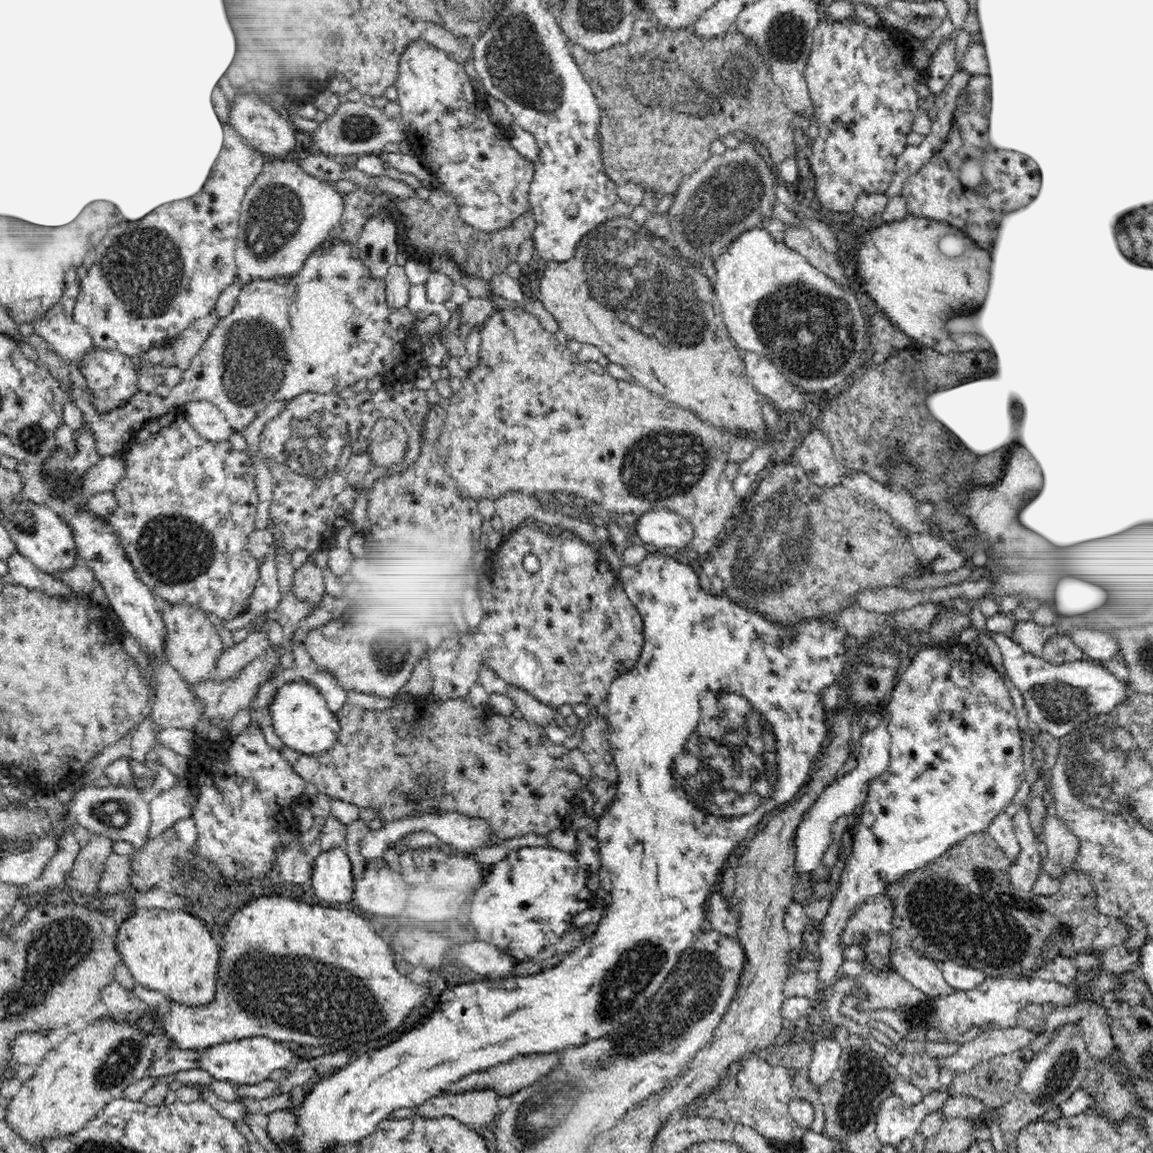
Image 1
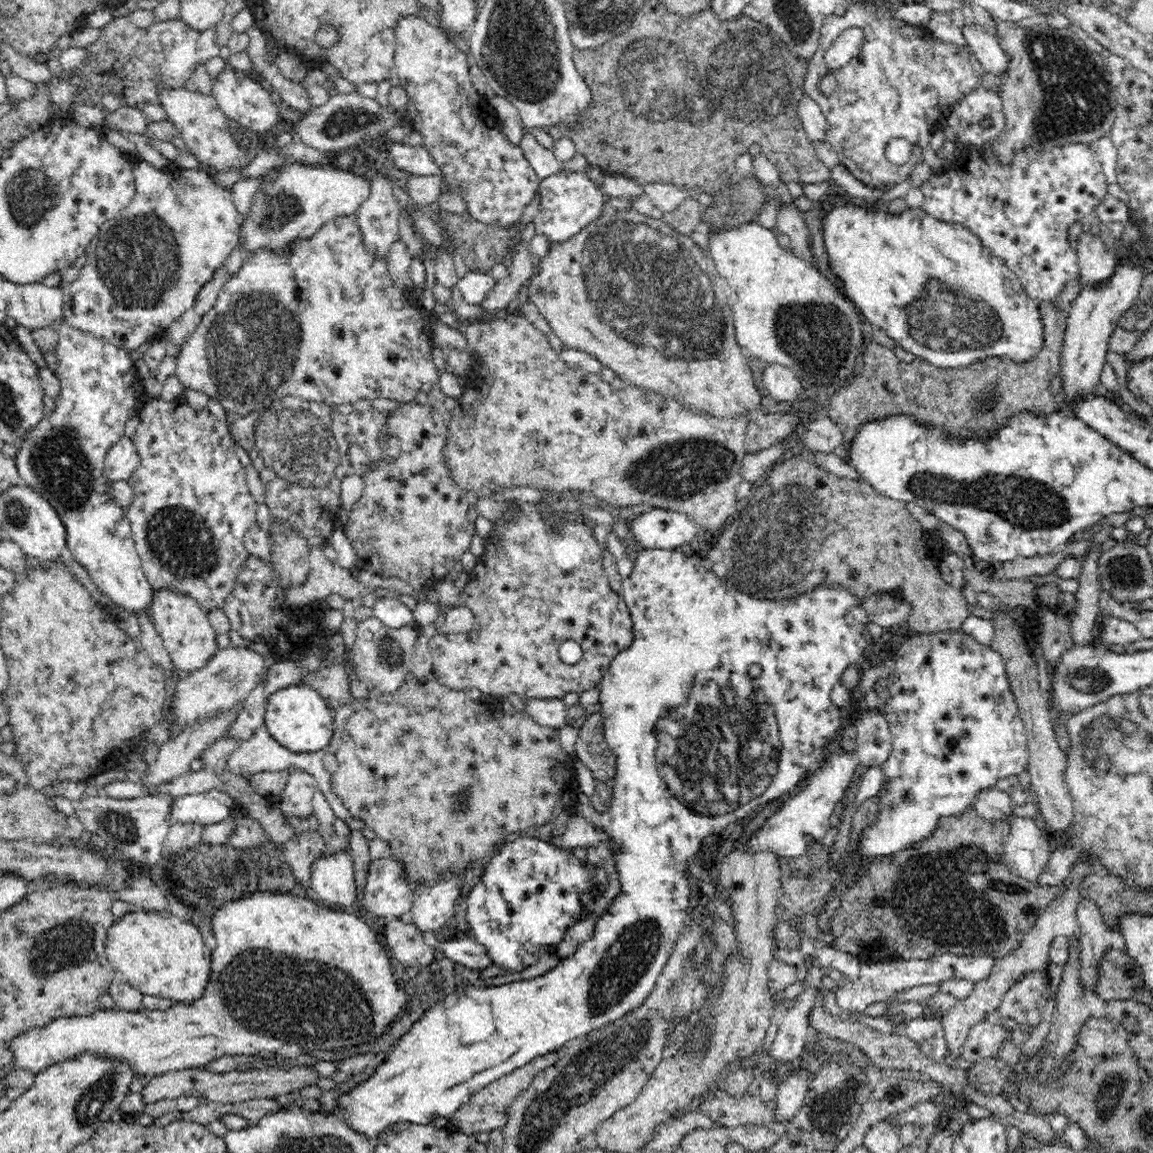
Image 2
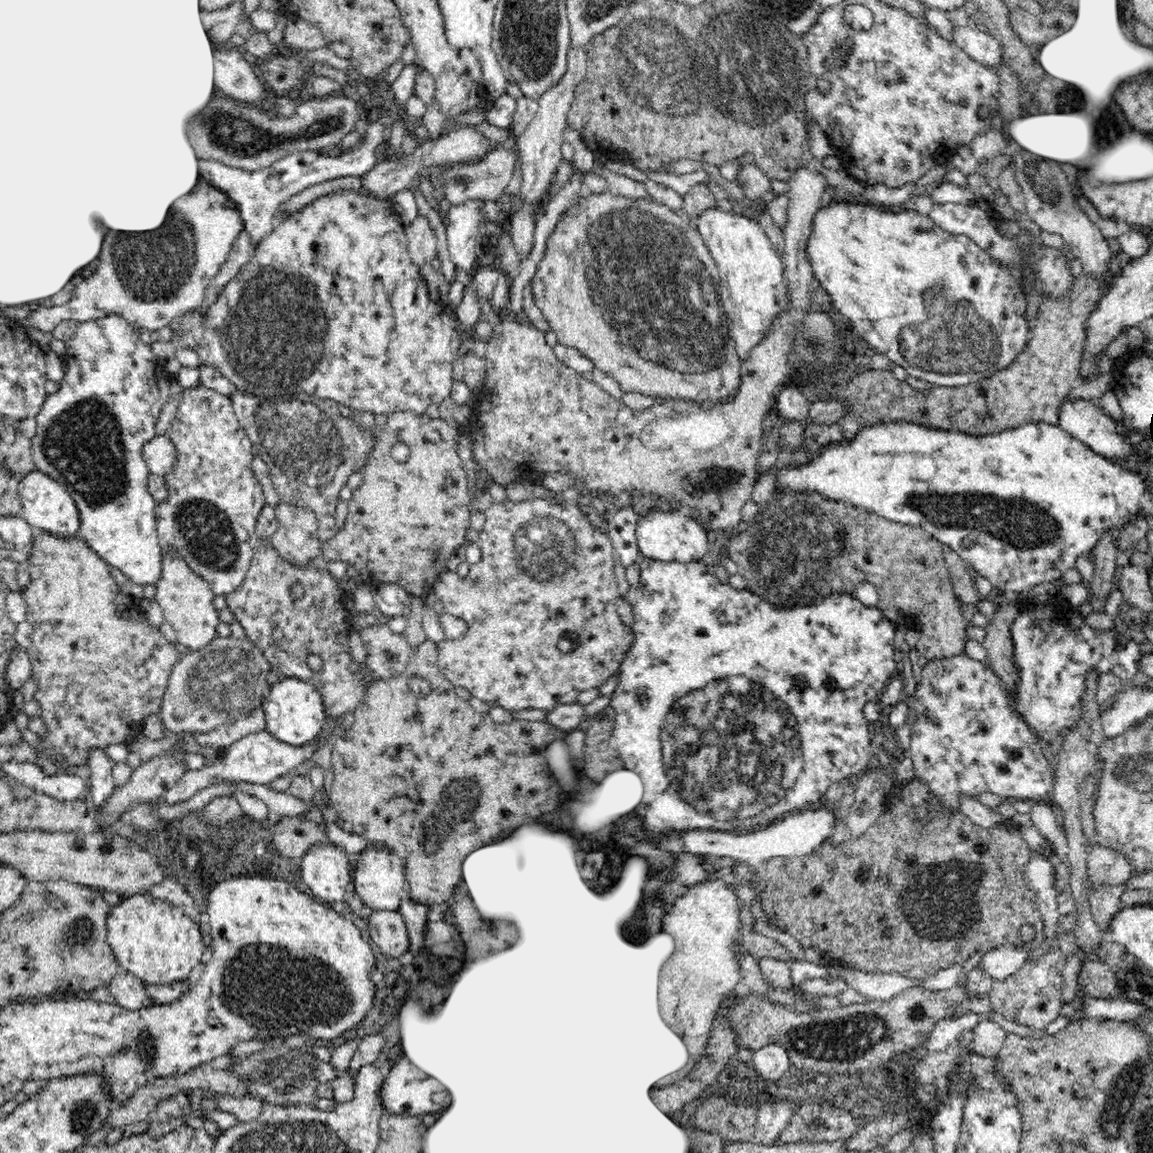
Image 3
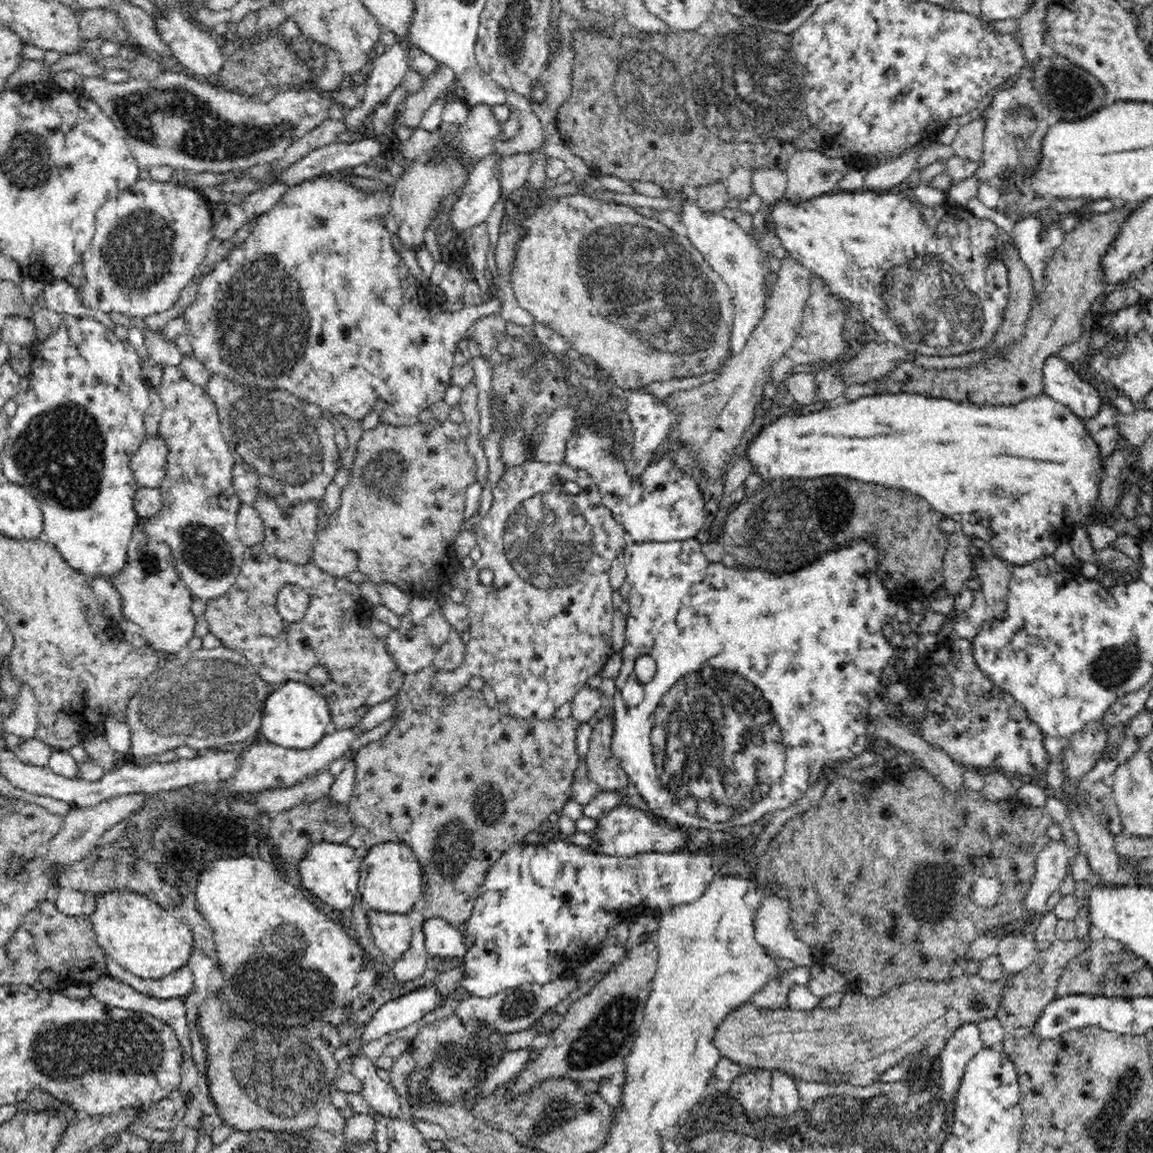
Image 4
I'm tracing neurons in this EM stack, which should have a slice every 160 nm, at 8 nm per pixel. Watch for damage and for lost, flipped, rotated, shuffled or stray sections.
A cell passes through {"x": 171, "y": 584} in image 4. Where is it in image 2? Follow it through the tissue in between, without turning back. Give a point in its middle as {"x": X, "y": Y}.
{"x": 186, "y": 629}

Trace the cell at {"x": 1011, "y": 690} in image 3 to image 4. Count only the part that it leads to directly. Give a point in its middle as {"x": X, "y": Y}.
{"x": 994, "y": 573}

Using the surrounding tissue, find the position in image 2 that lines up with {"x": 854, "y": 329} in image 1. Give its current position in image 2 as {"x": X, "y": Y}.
{"x": 862, "y": 336}

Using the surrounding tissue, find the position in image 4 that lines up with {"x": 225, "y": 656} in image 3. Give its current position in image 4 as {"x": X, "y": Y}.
{"x": 213, "y": 668}

